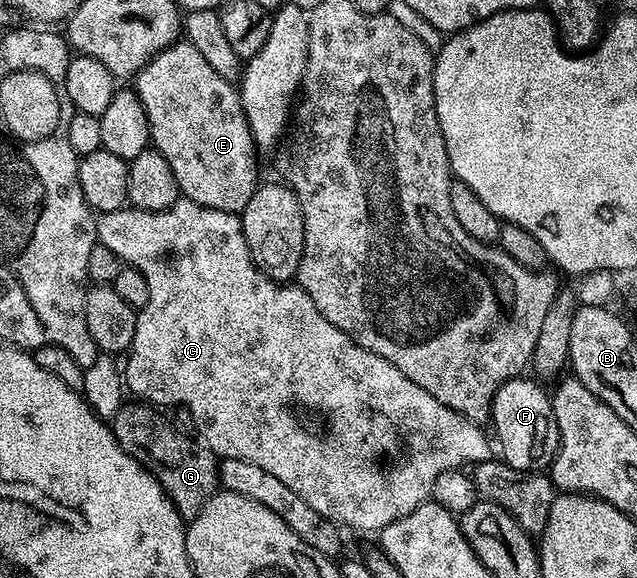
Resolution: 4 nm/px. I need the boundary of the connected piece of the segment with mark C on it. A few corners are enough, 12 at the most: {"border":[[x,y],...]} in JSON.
{"border":[[237,213],[96,216],[123,383],[379,534],[477,421],[271,280]]}

